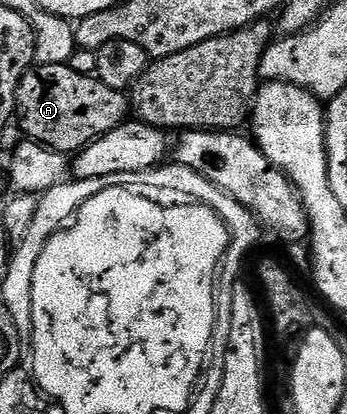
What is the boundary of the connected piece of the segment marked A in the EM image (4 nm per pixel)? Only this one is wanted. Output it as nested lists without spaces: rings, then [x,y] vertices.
[[[37,64],[25,72],[19,82],[17,91],[16,119],[21,119],[24,135],[36,144],[44,144],[56,152],[76,154],[93,140],[98,140],[107,130],[115,130],[131,112],[131,100],[125,92],[111,90],[111,86],[103,86],[96,75],[84,76],[71,70],[68,64]]]

